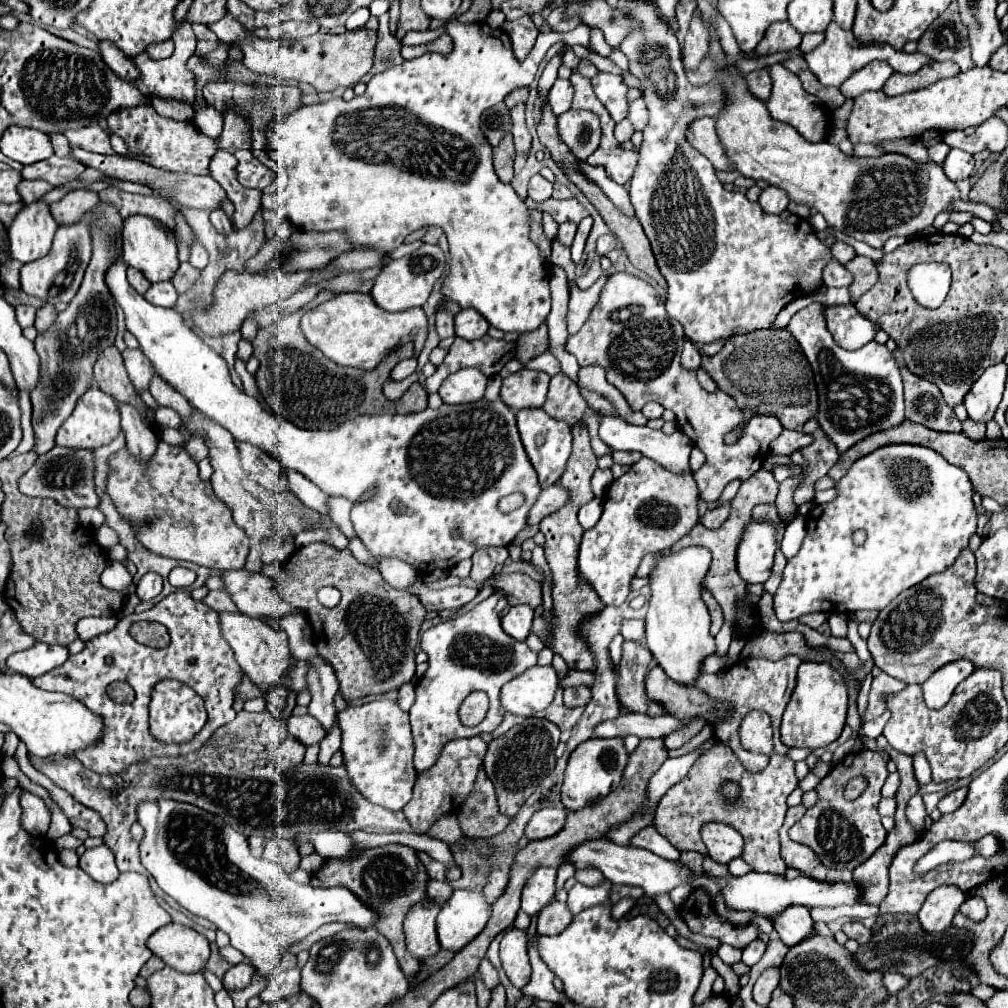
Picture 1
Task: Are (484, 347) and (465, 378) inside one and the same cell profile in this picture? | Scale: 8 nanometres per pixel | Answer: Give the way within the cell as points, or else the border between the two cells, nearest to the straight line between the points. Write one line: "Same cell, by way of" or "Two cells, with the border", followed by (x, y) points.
Two cells, with the border (438, 392), (440, 385), (450, 375), (453, 375), (460, 369), (478, 368), (489, 378)

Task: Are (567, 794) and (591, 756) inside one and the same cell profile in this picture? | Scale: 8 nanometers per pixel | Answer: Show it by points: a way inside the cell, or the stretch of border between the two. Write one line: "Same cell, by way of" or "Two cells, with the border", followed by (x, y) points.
Same cell, by way of (587, 778)

